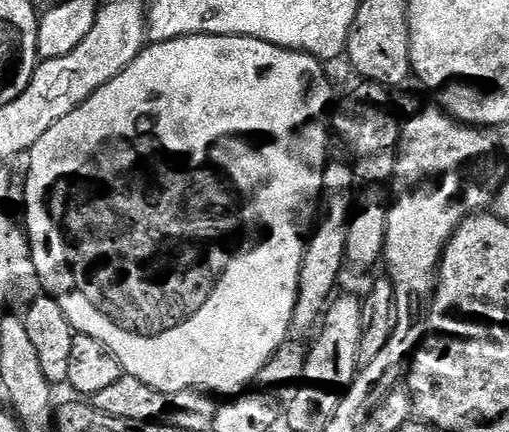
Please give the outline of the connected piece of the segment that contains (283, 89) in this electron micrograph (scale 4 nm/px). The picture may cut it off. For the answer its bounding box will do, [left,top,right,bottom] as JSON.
[22,36,333,398]

